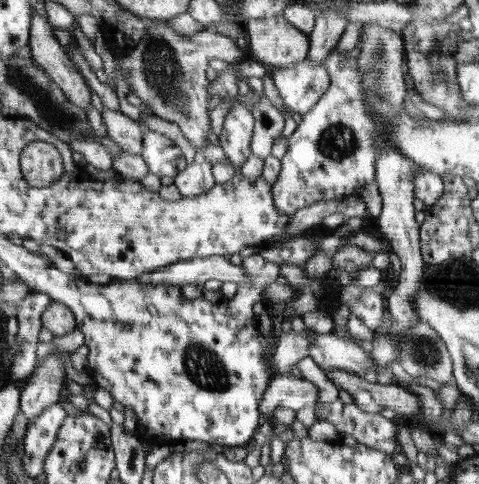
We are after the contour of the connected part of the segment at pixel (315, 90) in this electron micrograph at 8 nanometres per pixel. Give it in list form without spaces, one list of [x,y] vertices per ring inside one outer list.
[[[307,58],[292,67],[274,70],[271,76],[284,105],[301,116],[315,108],[331,86],[326,67],[314,65]]]

